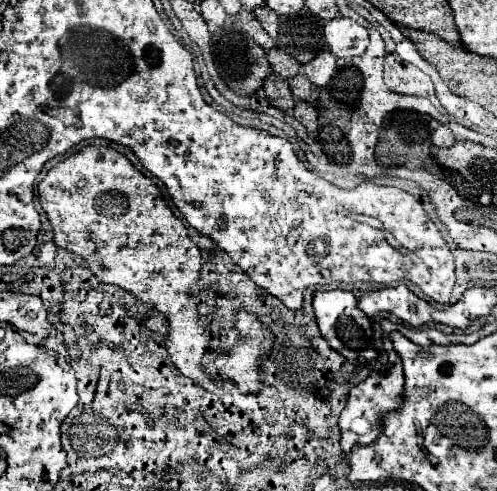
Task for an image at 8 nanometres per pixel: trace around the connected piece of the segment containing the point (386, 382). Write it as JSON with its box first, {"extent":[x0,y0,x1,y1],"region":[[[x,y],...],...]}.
{"extent":[339,374,403,454],"region":[[[369,374],[361,384],[351,388],[345,410],[339,416],[341,448],[345,454],[349,454],[353,444],[369,444],[379,436],[379,418],[383,418],[387,410],[395,410],[399,406],[401,392],[403,392],[403,376],[385,376],[385,374]]]}

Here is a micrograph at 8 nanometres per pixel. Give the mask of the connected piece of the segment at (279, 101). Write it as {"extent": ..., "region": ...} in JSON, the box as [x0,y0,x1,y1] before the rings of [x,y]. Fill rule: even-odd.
{"extent":[263,74,295,112],"region":[[[271,74],[271,76],[265,78],[263,92],[265,92],[269,104],[273,104],[273,106],[277,106],[277,108],[281,108],[285,112],[291,110],[293,104],[295,104],[289,82],[285,78],[279,78],[279,74]]]}

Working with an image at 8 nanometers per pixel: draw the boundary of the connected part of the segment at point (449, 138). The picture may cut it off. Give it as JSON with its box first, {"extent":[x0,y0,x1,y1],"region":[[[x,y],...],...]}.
{"extent":[431,124,455,148],"region":[[[447,124],[437,126],[435,132],[433,132],[433,136],[431,136],[431,140],[439,148],[447,148],[447,146],[453,146],[455,144],[455,136],[453,136],[453,132],[451,132],[451,128]]]}

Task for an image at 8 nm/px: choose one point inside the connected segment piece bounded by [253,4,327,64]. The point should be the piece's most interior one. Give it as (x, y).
(301, 35)

